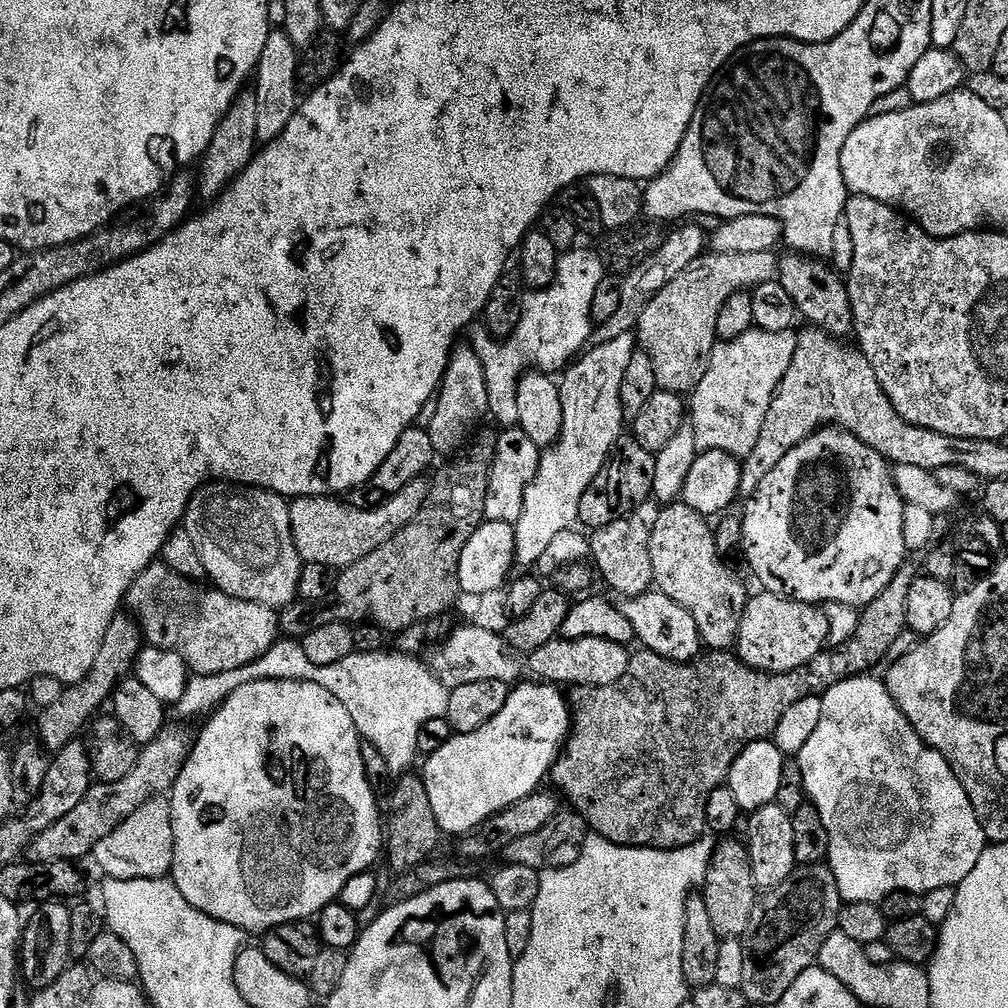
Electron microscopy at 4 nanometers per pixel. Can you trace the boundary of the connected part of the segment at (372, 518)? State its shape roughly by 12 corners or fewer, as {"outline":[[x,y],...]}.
{"outline":[[429,481],[377,508],[331,496],[289,503],[304,564],[343,570],[414,518]]}

